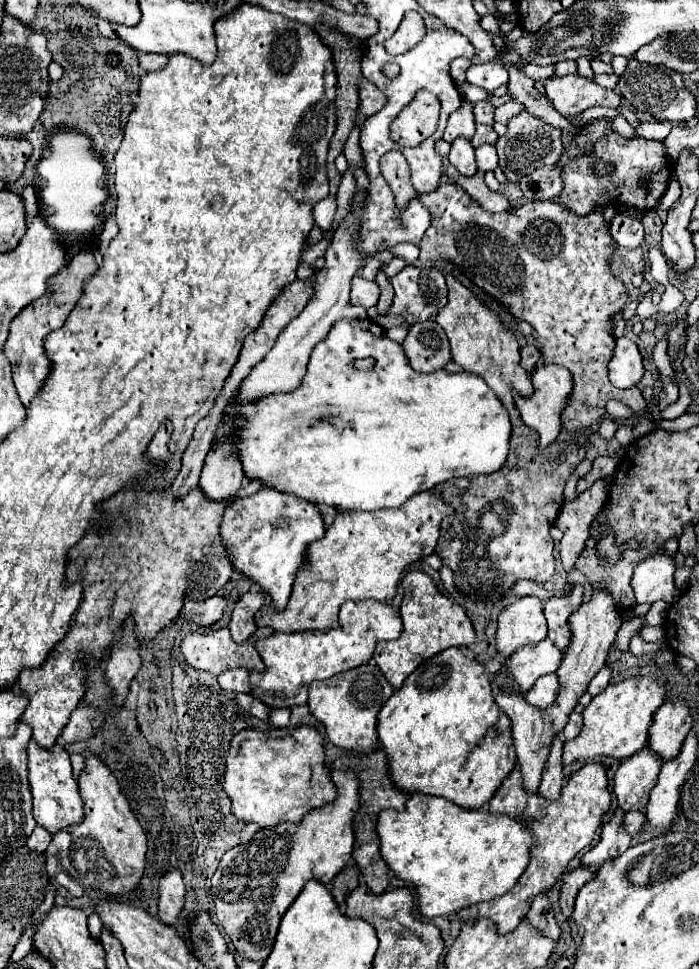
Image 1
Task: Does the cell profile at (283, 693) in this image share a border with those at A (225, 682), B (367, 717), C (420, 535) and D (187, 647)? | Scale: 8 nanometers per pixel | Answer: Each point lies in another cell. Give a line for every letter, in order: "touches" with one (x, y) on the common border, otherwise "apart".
A: touches (248, 682)
B: touches (333, 676)
C: touches (338, 616)
D: touches (260, 657)

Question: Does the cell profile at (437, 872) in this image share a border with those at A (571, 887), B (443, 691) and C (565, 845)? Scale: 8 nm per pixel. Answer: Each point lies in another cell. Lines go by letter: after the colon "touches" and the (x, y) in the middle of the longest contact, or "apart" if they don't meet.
A: apart
B: touches (448, 800)
C: touches (525, 867)

